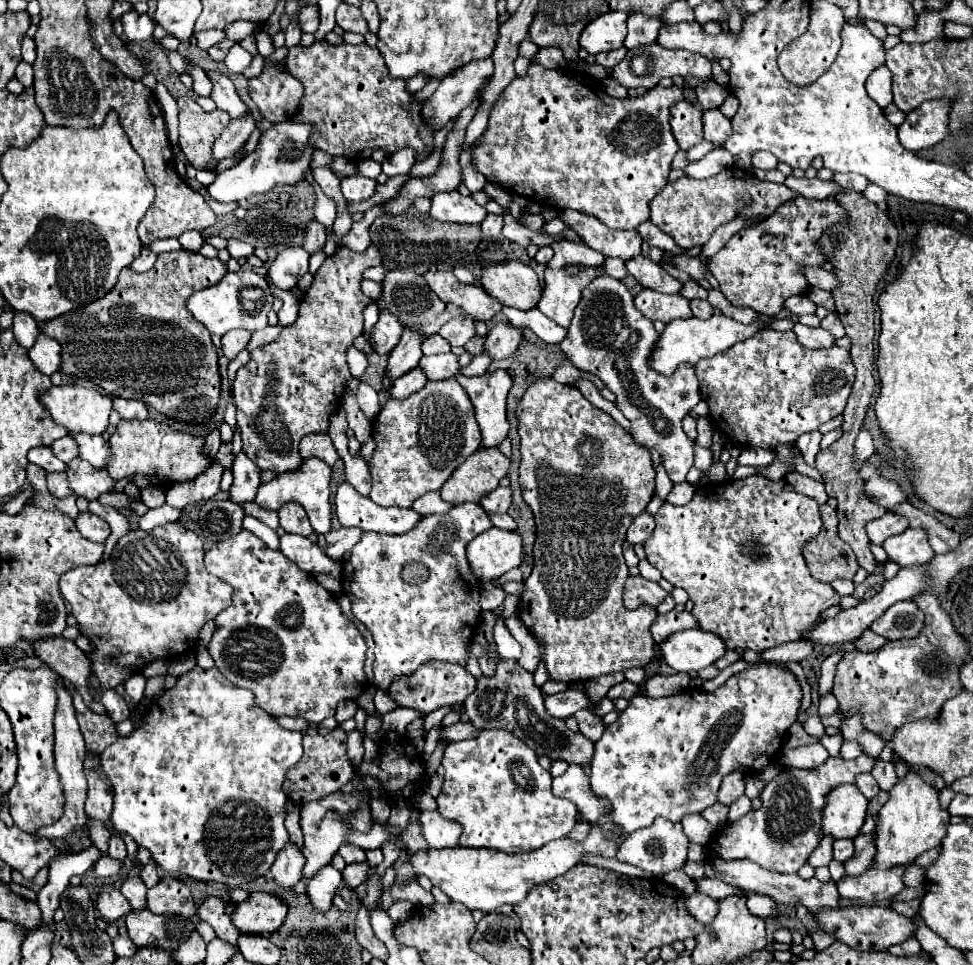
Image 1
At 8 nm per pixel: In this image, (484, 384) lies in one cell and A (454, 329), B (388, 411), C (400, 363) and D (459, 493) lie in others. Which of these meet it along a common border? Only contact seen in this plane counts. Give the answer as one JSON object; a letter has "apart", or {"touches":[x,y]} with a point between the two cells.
{"A":"apart","B":{"touches":[473,411]},"C":"apart","D":{"touches":[489,446]}}

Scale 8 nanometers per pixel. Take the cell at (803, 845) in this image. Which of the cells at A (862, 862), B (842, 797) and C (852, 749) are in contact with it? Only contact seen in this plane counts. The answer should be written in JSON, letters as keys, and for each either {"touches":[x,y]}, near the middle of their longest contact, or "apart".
{"A":"apart","B":{"touches":[824,802]},"C":{"touches":[851,759]}}

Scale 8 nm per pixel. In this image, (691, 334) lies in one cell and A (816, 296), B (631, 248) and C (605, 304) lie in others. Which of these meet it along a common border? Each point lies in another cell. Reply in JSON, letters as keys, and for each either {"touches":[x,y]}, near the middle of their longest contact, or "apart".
{"A":"apart","B":"apart","C":{"touches":[659,371]}}

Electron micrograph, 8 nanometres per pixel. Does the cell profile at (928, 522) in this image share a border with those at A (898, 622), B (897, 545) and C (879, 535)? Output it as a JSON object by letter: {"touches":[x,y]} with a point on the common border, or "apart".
{"A":"apart","B":{"touches":[927,536]},"C":{"touches":[902,515]}}

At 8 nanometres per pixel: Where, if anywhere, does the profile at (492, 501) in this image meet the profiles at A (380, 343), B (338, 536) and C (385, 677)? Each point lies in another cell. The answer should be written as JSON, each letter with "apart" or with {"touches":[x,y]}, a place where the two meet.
{"A":"apart","B":"apart","C":{"touches":[482,508]}}

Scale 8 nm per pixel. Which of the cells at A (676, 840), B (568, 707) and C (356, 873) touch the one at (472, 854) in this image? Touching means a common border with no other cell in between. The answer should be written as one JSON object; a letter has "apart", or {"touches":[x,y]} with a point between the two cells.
{"A":{"touches":[619,847]},"B":"apart","C":"apart"}

